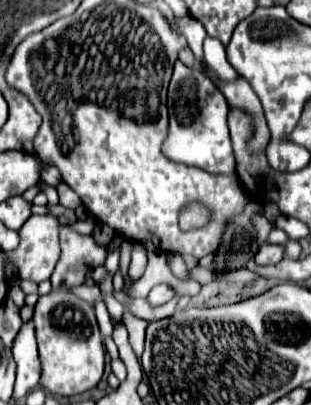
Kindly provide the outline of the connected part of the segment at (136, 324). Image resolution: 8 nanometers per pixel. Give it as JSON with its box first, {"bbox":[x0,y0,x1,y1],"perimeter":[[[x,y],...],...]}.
{"bbox":[122,307,148,357],"perimeter":[[[124,307],[122,321],[124,321],[124,325],[126,325],[128,333],[130,333],[130,345],[132,345],[134,353],[140,357],[140,355],[142,355],[142,351],[144,351],[145,332],[148,321],[138,319],[136,315],[132,315],[132,313],[128,311],[128,307]]]}

